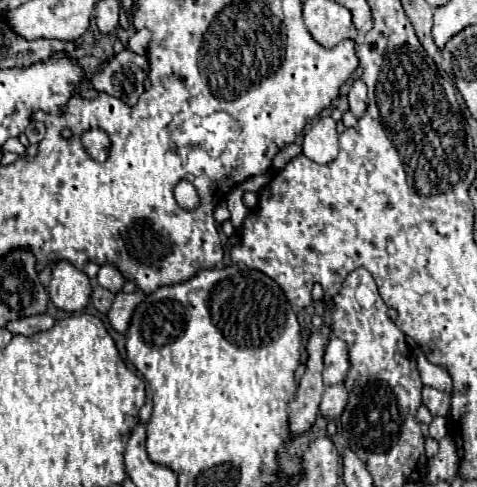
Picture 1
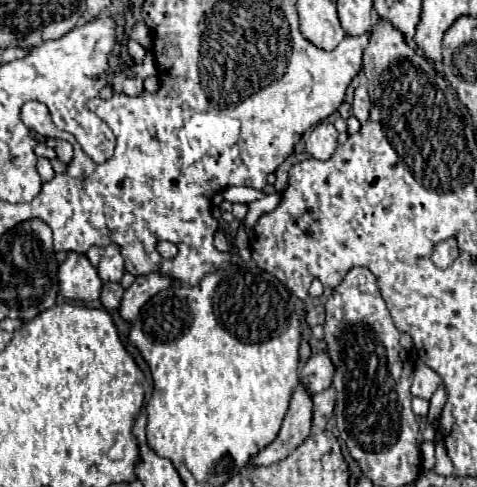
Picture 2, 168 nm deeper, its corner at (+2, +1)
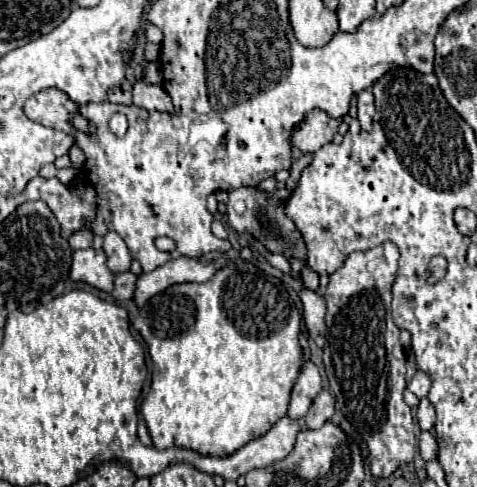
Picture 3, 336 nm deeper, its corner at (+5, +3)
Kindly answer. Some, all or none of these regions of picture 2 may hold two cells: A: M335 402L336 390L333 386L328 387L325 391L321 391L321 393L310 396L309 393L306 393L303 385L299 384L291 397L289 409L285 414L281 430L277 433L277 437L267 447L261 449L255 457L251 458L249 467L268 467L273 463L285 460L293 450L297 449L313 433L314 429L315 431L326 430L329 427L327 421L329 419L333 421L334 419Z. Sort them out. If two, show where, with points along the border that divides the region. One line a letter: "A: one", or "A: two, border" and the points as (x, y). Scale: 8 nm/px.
A: two, border (312, 396), (311, 425), (313, 429)

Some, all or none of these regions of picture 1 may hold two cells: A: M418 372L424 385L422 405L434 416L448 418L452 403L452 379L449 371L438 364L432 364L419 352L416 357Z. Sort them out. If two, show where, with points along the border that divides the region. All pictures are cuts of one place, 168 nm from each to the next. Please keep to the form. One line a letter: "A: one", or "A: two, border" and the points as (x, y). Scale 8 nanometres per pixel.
A: two, border (424, 386), (427, 385), (451, 393)

